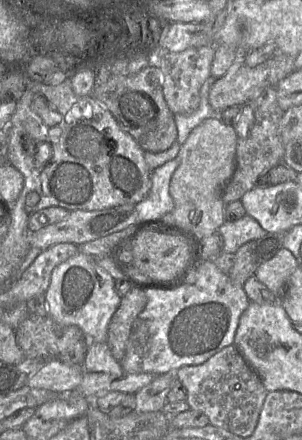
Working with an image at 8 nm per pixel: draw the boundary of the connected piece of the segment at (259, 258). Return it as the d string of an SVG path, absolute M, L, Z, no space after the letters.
M286 232L268 233L262 238L249 241L242 245L234 254L234 265L228 273L233 283L243 286L250 277L254 276L257 268L270 260L283 248Z

